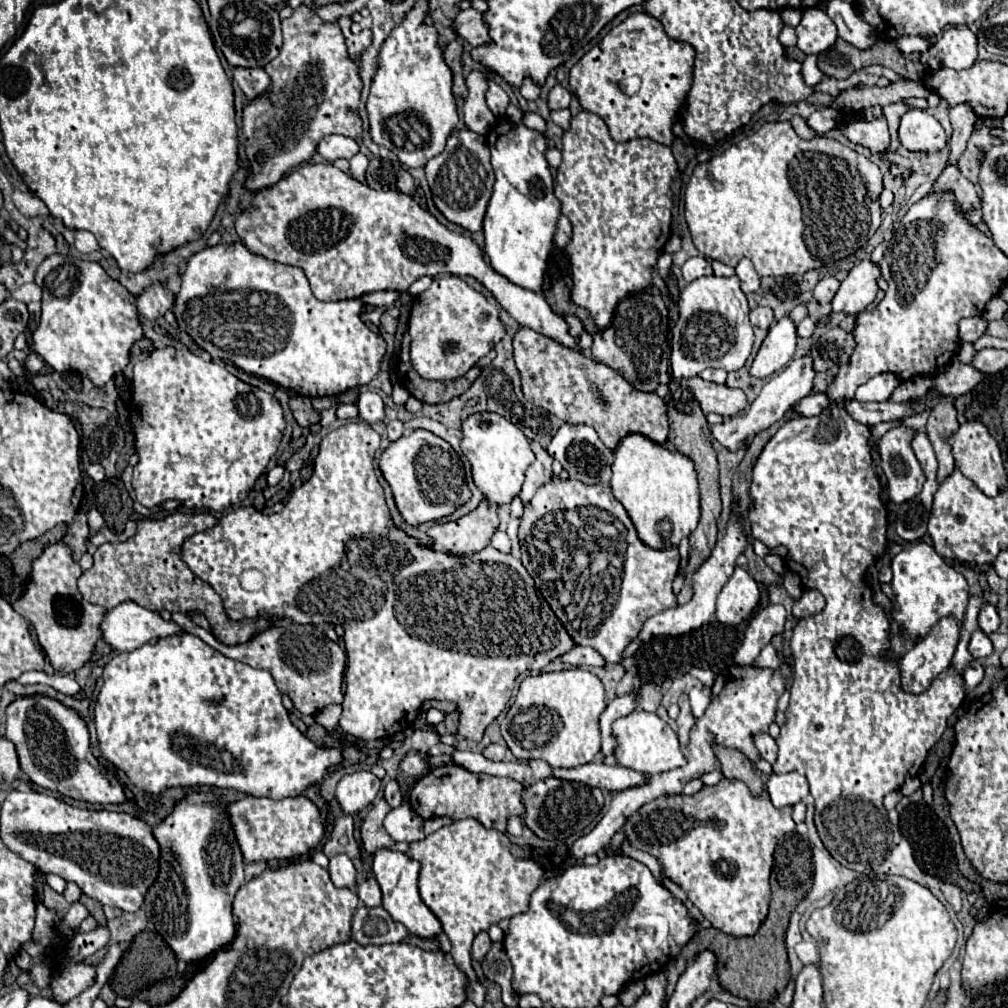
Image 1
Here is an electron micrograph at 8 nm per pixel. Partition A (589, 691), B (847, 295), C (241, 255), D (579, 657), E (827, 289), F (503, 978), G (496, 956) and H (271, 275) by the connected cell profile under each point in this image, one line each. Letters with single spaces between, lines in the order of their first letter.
A
B
C H
D
E
F G

